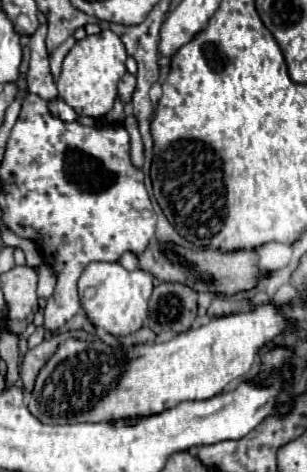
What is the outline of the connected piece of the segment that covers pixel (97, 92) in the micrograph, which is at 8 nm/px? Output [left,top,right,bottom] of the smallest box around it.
[57,29,127,117]

